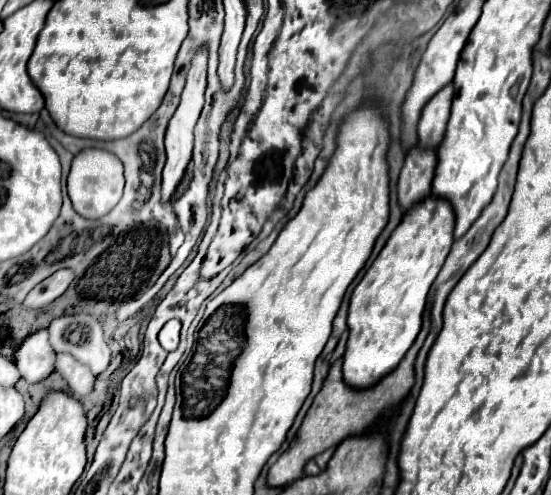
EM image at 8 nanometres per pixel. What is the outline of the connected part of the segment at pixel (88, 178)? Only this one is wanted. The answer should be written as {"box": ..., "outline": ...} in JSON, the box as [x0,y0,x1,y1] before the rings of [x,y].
{"box":[68,148,124,218],"outline":[[[86,148],[72,160],[72,170],[68,174],[68,194],[74,204],[74,210],[84,218],[102,218],[106,216],[122,198],[124,190],[124,166],[116,154],[100,148]]]}

